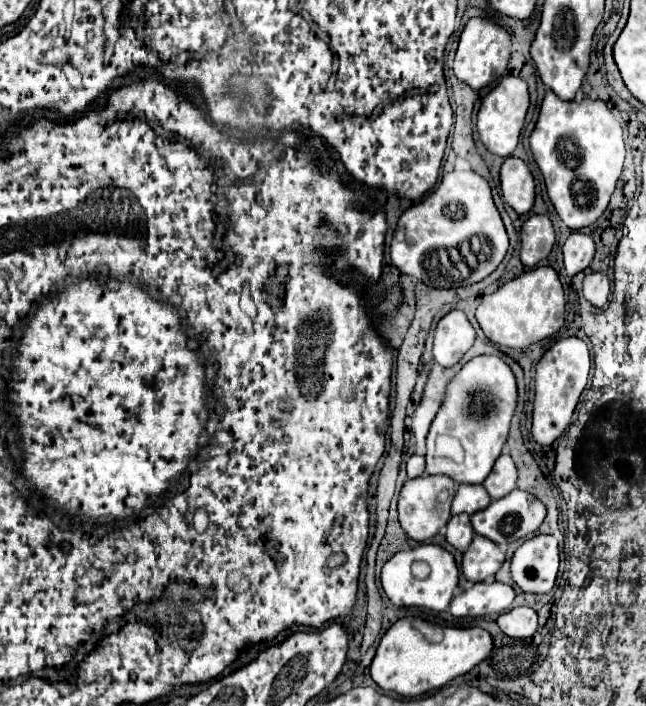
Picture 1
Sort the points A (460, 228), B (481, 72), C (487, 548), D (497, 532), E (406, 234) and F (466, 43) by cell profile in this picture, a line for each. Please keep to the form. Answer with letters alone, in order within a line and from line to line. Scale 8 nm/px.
A E
B F
C
D

